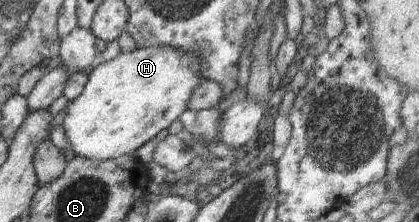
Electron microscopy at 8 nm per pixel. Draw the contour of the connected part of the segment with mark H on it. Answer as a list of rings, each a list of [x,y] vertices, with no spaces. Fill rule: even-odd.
[[[156,45],[146,48],[135,48],[130,52],[119,52],[117,57],[110,59],[109,61],[99,63],[88,71],[88,80],[84,85],[82,94],[77,97],[76,100],[69,102],[67,105],[67,115],[63,121],[62,126],[65,130],[65,135],[70,143],[70,149],[72,149],[77,156],[81,156],[92,160],[112,160],[113,158],[130,154],[133,155],[136,149],[139,149],[144,143],[147,143],[150,139],[153,139],[158,133],[161,133],[163,129],[167,129],[175,119],[179,119],[179,116],[188,109],[189,100],[193,95],[194,89],[203,81],[200,72],[200,63],[198,59],[192,53],[180,52],[177,48],[168,45]]]

